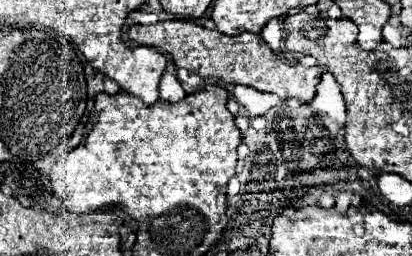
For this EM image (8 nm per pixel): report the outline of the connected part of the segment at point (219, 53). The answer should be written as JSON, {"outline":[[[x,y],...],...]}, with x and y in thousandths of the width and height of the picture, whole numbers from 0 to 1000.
{"outline":[[[398,74],[374,98],[320,98],[320,152],[340,176],[379,184],[408,199],[427,262],[456,270],[485,301],[519,301],[568,332],[602,332],[641,363],[665,363],[680,387],[728,379],[733,395],[757,395],[767,332],[786,285],[782,262],[738,262],[728,246],[684,238],[631,137],[587,129],[587,137],[544,137],[524,113],[495,113],[466,82],[447,74]]]}

